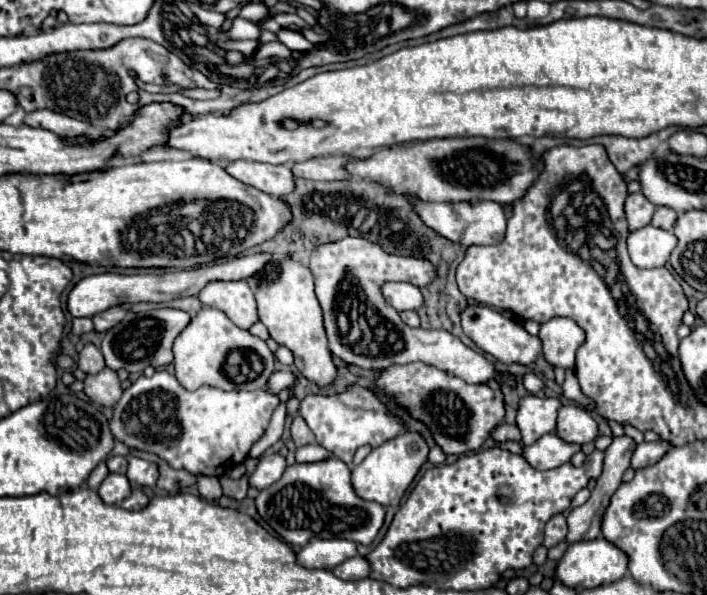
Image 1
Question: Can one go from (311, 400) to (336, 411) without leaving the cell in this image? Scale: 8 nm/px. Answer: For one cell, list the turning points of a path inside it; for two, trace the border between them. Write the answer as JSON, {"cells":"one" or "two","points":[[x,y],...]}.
{"cells":"one","points":[[323,402]]}

